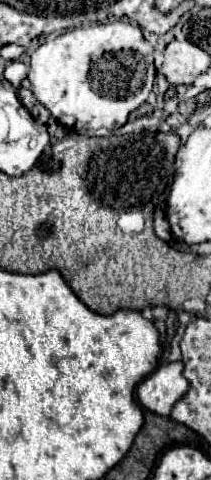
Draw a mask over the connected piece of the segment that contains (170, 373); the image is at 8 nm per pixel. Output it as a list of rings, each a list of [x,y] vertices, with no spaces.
[[[183,362],[161,364],[137,386],[137,400],[143,408],[169,416],[173,404],[189,390],[189,382],[183,376]]]

